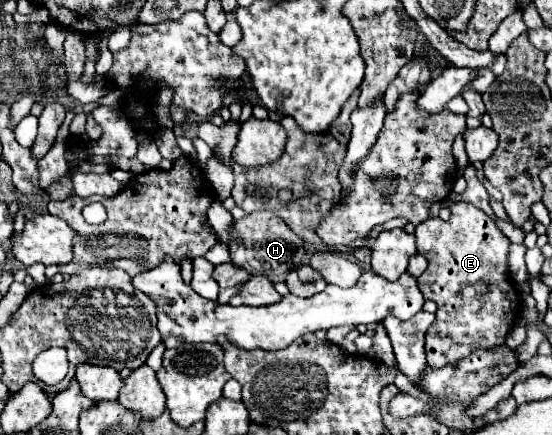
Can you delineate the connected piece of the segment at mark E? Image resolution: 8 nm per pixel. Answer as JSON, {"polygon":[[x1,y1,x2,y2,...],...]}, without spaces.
{"polygon":[[455,201,449,205,449,209,451,209,449,221,441,221,439,217,427,219,415,229,417,249,429,261,429,267,423,271,417,283,423,297,437,303,437,319,429,327,425,337,429,367,445,367,453,361,459,361,461,357,467,357,477,349,493,349,497,345,503,345,505,335,517,323,517,307,521,305,519,291,511,283,507,269,509,239,497,229,493,219,475,205,467,201]]}

